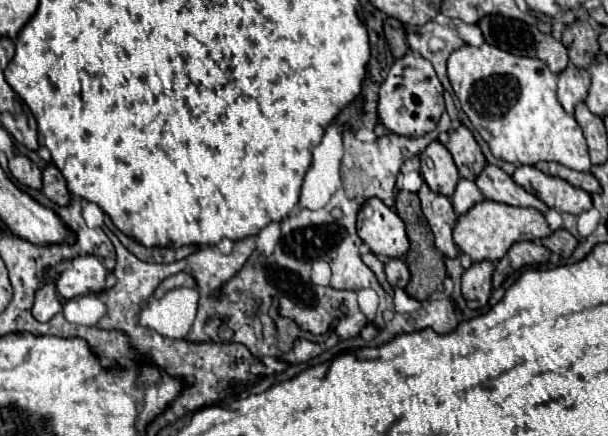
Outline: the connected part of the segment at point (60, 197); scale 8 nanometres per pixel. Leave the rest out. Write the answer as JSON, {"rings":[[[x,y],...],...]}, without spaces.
{"rings":[[[48,164],[42,170],[42,192],[56,204],[66,206],[66,202],[70,200],[70,192],[66,188],[66,180],[60,174],[60,170],[54,164]]]}

